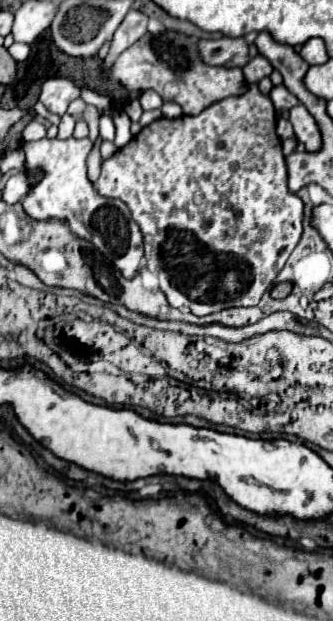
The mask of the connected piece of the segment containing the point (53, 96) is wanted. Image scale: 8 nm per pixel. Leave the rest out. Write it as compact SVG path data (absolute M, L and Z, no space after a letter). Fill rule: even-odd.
M53 77L53 79L47 79L43 83L43 89L41 89L41 95L39 95L39 101L55 115L63 115L67 111L67 105L77 99L81 95L79 87L71 81L71 79L65 79L65 77Z

